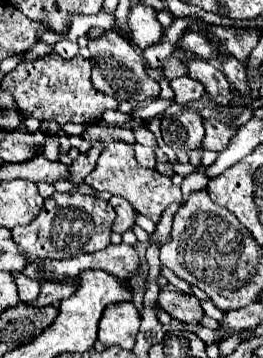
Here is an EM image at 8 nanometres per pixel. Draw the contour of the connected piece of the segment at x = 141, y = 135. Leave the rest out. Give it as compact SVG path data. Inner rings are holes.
M139 126L139 128L135 128L135 140L139 142L139 144L143 144L143 146L149 146L149 148L157 148L157 140L155 140L155 136L153 136L153 132L149 130L149 128L145 128L145 126Z

